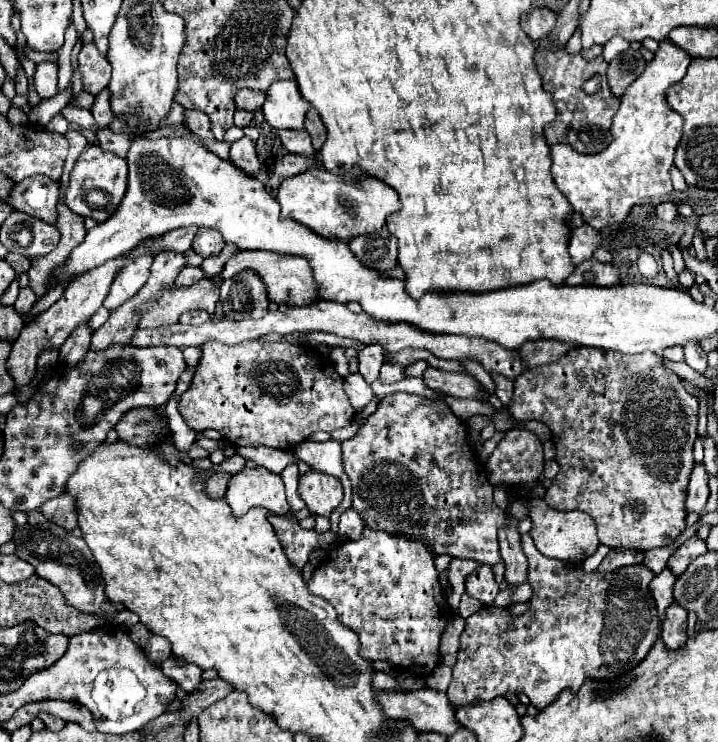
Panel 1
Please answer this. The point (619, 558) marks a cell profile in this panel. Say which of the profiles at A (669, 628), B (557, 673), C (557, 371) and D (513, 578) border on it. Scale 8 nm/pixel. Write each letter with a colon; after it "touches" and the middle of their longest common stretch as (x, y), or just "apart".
A: apart
B: touches (616, 570)
C: touches (627, 548)
D: apart

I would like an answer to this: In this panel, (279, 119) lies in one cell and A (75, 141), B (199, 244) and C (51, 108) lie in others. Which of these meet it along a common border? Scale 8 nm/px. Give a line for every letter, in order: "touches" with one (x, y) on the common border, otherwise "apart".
A: apart
B: apart
C: apart

